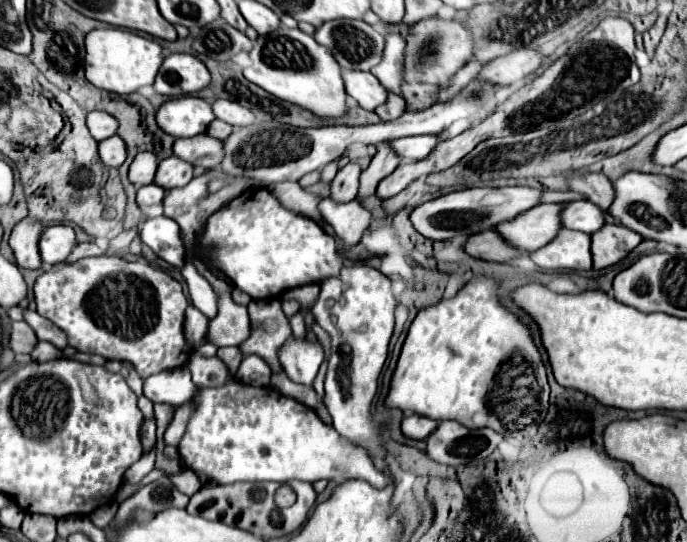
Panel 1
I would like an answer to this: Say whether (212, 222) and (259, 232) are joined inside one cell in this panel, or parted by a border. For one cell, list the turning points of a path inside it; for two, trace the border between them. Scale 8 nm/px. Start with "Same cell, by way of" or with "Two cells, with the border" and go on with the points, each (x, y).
Same cell, by way of (237, 230), (253, 233)

